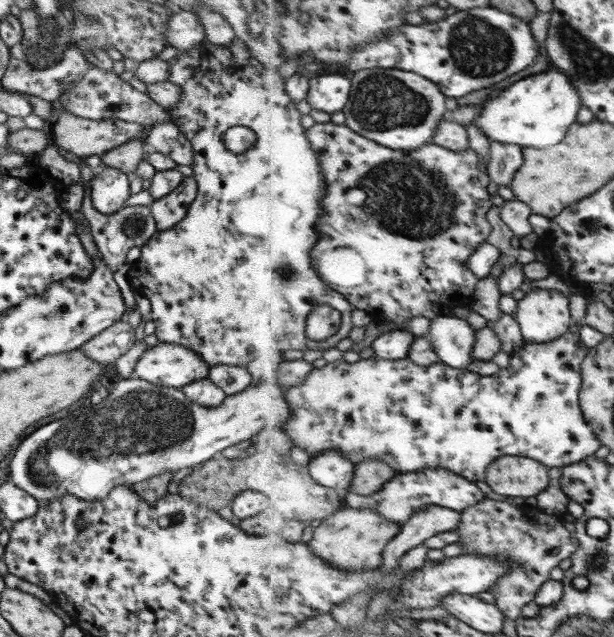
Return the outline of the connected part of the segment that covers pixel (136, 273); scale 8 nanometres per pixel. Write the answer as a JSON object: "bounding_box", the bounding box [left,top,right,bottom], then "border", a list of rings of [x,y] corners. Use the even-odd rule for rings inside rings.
{"bounding_box":[126,40,355,369],"border":[[[202,40],[198,46],[177,54],[176,57],[167,61],[169,63],[169,74],[167,80],[174,85],[179,85],[180,95],[178,101],[171,107],[164,109],[172,123],[182,132],[186,140],[192,147],[192,174],[196,183],[195,199],[188,205],[187,213],[178,223],[175,223],[168,229],[158,231],[152,234],[152,237],[142,245],[141,254],[133,263],[128,264],[126,277],[134,294],[146,297],[150,306],[150,319],[154,322],[155,330],[153,335],[157,337],[158,342],[162,344],[178,344],[186,349],[191,349],[197,353],[203,362],[209,366],[212,365],[234,365],[240,367],[249,367],[263,369],[256,360],[256,354],[252,351],[252,327],[256,333],[288,333],[292,335],[292,345],[287,346],[288,354],[305,353],[305,350],[323,350],[336,347],[342,339],[349,337],[353,330],[352,311],[355,305],[343,294],[333,291],[314,271],[312,267],[312,256],[314,245],[320,241],[318,237],[318,228],[316,223],[320,223],[324,218],[324,207],[322,207],[322,197],[327,193],[325,177],[322,177],[321,162],[318,161],[316,151],[310,145],[309,138],[306,137],[307,119],[305,116],[305,107],[296,105],[291,95],[285,90],[287,70],[268,69],[256,61],[248,51],[243,40],[225,46],[217,46],[208,40]],[[242,126],[247,127],[254,132],[256,143],[247,151],[240,154],[229,153],[222,144],[222,134],[229,127]],[[317,305],[331,305],[342,312],[343,320],[336,335],[326,342],[318,342],[308,337],[307,319],[310,313],[316,309]]]}

